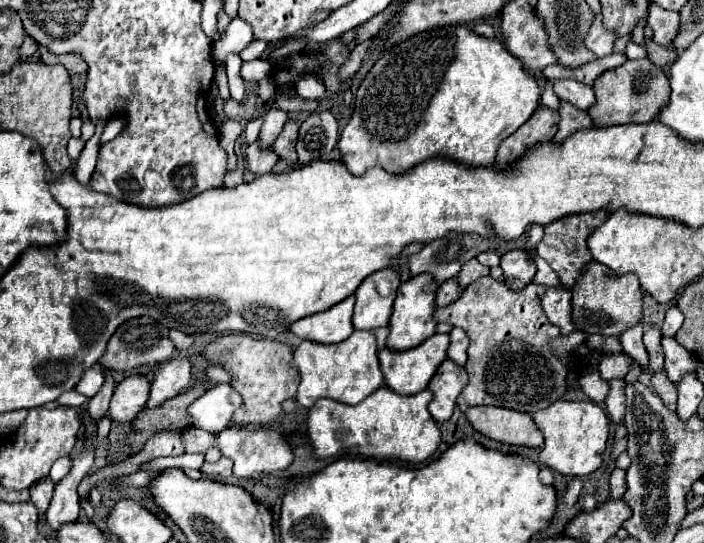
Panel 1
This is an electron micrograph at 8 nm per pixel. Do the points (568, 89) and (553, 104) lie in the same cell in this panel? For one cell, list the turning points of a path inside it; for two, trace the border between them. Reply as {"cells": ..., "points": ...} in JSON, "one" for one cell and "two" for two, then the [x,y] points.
{"cells":"two","points":[[550,82],[554,94],[556,94],[556,96],[561,101]]}

